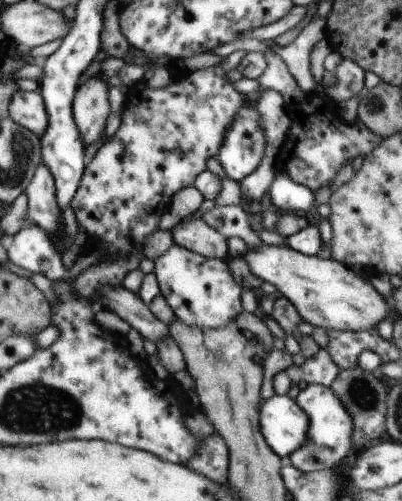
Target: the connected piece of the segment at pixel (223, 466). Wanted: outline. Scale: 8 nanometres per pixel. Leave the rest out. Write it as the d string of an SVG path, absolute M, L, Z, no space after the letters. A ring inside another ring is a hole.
M208 435L201 441L199 453L192 455L186 465L191 471L199 472L207 476L215 483L227 485L227 467L230 462L230 453L227 452L227 445L220 435Z

